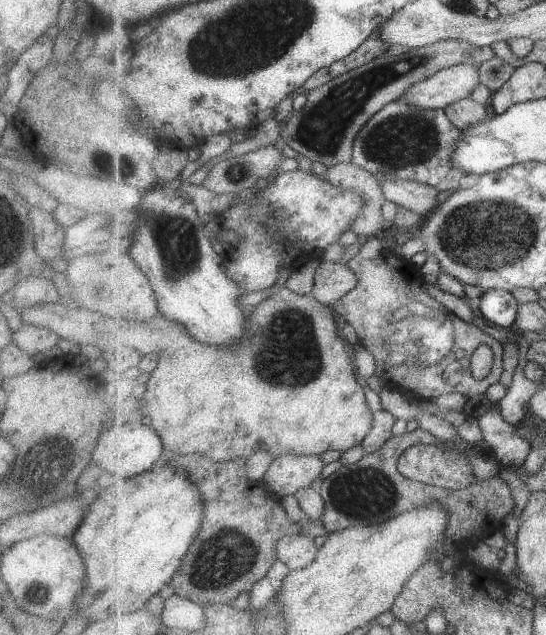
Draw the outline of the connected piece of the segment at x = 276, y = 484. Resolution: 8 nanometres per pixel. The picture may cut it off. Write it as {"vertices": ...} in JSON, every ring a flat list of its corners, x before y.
{"vertices":[[285,453,274,459,262,485,278,498,293,495,317,483,323,477,325,465,321,456]]}

